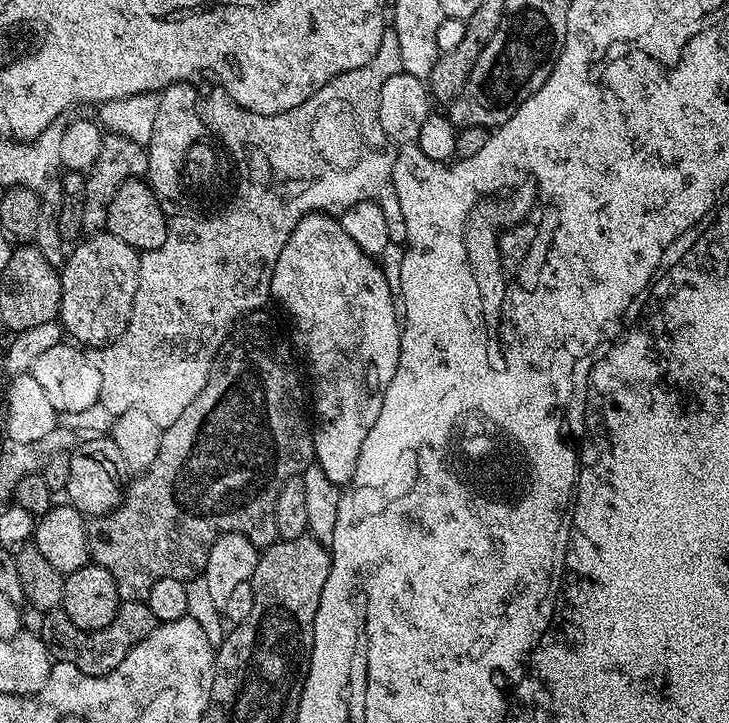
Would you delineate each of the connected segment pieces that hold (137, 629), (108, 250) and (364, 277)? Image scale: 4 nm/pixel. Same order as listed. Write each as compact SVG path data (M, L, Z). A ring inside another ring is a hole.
M143 600L123 601L118 614L114 614L114 622L93 632L78 630L78 626L74 626L74 622L70 622L70 618L62 610L45 612L41 620L44 621L40 624L38 635L40 641L48 647L53 661L70 662L70 666L78 666L78 670L82 670L82 674L87 676L110 674L110 670L114 670L118 662L122 662L122 658L126 658L126 654L130 654L130 650L134 650L134 646L142 642L142 638L149 636L158 623L154 614L150 614L150 606Z
M107 230L81 239L73 248L76 249L67 253L64 267L59 269L62 286L59 323L77 345L111 344L130 322L130 310L140 281L141 253Z
M309 212L308 215L300 219L298 226L294 226L290 238L286 238L286 246L282 246L282 254L278 254L278 262L274 262L270 296L273 301L277 300L296 319L296 340L294 339L294 344L299 351L300 348L304 351L304 356L308 359L308 372L312 375L310 412L314 417L312 451L315 467L321 468L326 474L326 478L330 478L330 482L347 486L352 483L352 475L358 466L358 454L362 454L362 442L366 442L366 434L370 434L370 429L374 427L374 421L378 419L378 410L382 410L382 398L386 394L386 386L390 386L390 378L394 378L394 370L398 370L402 320L398 315L397 301L394 299L390 286L386 286L386 274L380 268L379 263L373 257L367 256L358 244L350 238L350 234L346 234L346 230L342 230L339 219L335 215L326 212Z

